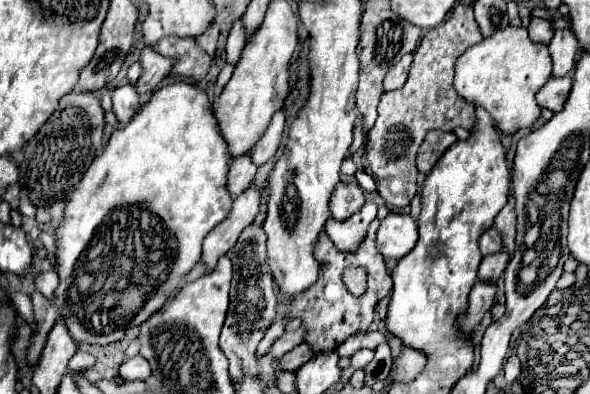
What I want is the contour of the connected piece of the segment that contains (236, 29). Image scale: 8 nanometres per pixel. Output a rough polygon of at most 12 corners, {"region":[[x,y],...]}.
{"region":[[237,19],[227,39],[227,63],[235,65],[245,47],[245,25]]}

